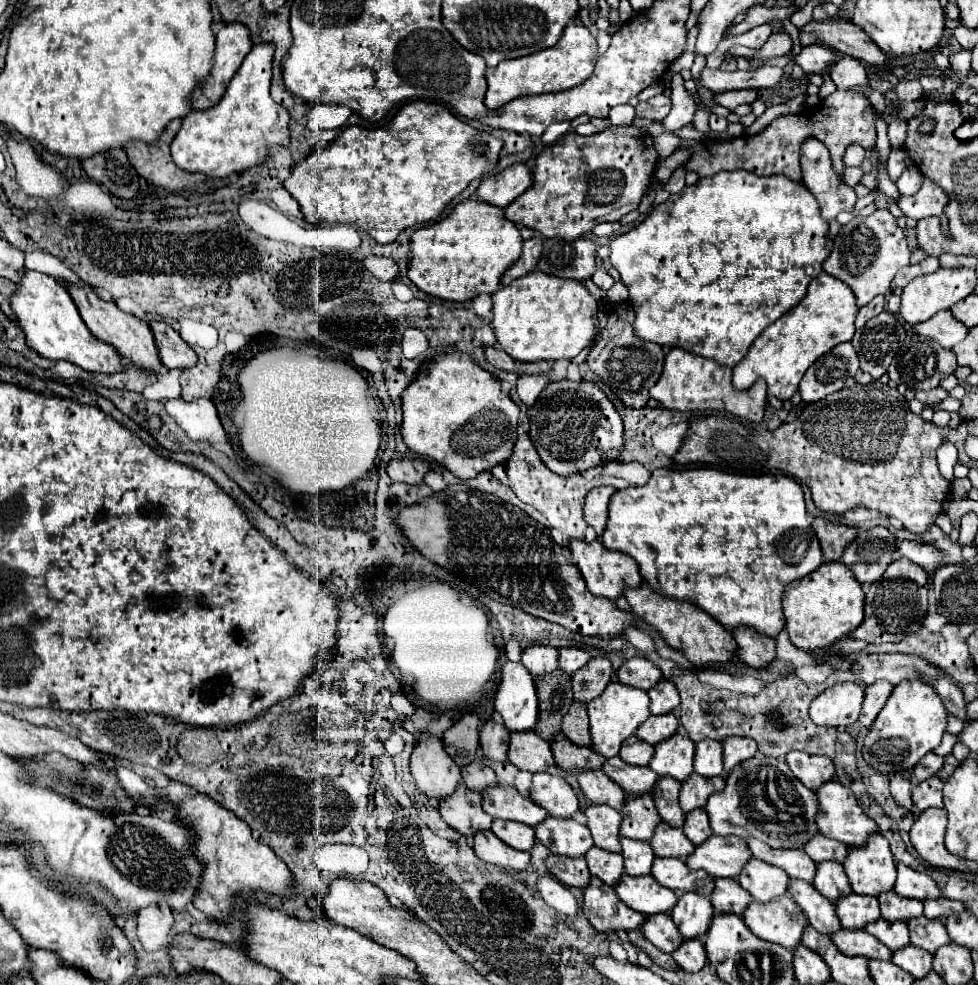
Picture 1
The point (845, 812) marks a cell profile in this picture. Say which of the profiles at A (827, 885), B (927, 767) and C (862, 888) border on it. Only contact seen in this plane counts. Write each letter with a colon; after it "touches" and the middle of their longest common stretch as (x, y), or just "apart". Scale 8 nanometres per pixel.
A: apart
B: apart
C: touches (866, 841)

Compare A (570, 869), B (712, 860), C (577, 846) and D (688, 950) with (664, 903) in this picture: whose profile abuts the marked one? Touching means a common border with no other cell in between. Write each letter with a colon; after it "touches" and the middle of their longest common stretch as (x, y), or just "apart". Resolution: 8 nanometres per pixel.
A: apart
B: apart
C: apart
D: apart

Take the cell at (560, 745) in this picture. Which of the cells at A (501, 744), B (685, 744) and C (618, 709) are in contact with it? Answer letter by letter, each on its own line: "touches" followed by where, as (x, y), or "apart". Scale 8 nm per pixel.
A: apart
B: apart
C: touches (598, 752)

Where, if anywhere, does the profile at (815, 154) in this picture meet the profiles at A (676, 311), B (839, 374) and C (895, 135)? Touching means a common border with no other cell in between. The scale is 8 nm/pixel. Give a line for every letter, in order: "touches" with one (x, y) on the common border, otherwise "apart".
A: touches (816, 200)
B: apart
C: apart

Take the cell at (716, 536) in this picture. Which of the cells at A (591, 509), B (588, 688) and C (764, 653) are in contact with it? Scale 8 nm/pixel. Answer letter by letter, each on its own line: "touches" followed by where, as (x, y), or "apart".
A: touches (607, 512)
B: apart
C: touches (754, 630)

